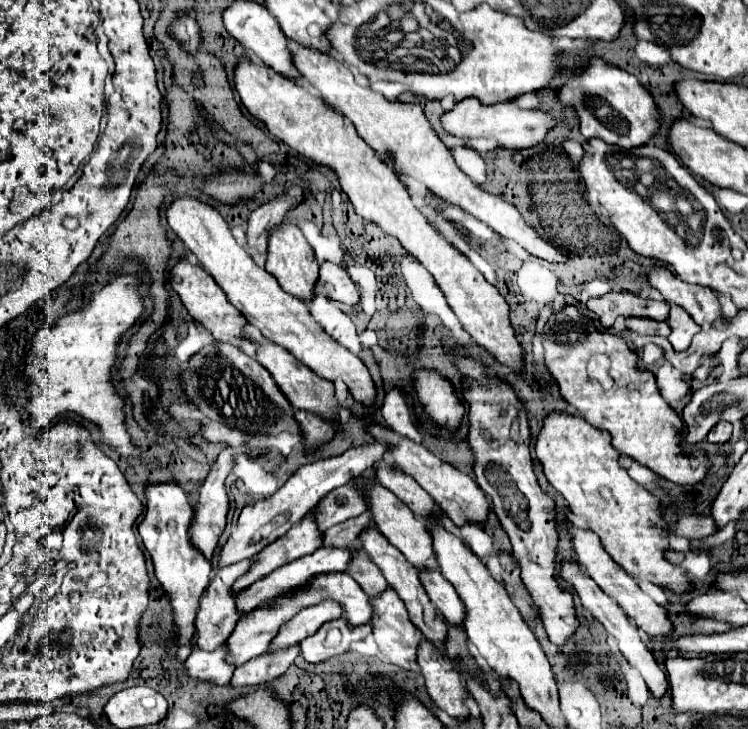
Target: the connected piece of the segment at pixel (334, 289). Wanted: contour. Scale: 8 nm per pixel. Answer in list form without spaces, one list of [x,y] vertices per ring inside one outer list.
[[[324,263],[324,267],[320,269],[320,281],[316,283],[316,293],[350,307],[360,303],[358,287],[354,285],[346,269],[336,263]]]

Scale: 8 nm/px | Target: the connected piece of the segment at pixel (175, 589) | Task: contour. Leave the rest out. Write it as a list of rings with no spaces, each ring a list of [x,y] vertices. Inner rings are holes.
[[[160,483],[160,485],[146,485],[146,513],[142,523],[138,525],[140,537],[148,553],[152,555],[156,577],[170,601],[174,613],[174,627],[176,627],[176,645],[178,661],[186,661],[192,653],[192,637],[194,637],[194,619],[198,611],[198,601],[204,589],[210,583],[212,565],[188,545],[188,521],[192,521],[192,505],[188,503],[188,495],[178,483]]]

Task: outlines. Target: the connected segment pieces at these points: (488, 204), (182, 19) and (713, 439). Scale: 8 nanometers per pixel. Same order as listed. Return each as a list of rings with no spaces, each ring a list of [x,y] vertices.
[[[292,45],[292,53],[296,55],[296,67],[300,69],[302,77],[312,83],[312,87],[322,95],[326,105],[330,105],[334,111],[348,117],[358,135],[378,153],[384,157],[384,149],[392,149],[396,153],[396,161],[400,161],[400,169],[404,169],[404,175],[410,175],[424,183],[430,191],[434,191],[444,201],[462,207],[478,221],[490,225],[500,237],[516,241],[522,249],[532,253],[534,257],[540,257],[550,263],[568,263],[568,253],[564,253],[560,247],[556,247],[550,241],[544,241],[532,225],[524,221],[524,217],[518,213],[518,209],[504,201],[502,197],[490,195],[476,187],[454,163],[450,151],[446,145],[438,139],[436,131],[428,123],[424,111],[420,105],[414,103],[390,103],[380,93],[360,87],[354,79],[354,75],[334,57],[324,57],[322,53],[316,53],[314,49],[304,49],[300,45]]]
[[[180,15],[176,21],[172,21],[172,37],[176,37],[188,53],[196,53],[200,49],[200,29],[198,21],[192,15]]]
[[[720,421],[718,425],[712,427],[712,431],[708,433],[706,439],[710,443],[726,443],[726,441],[730,441],[730,437],[732,437],[732,425],[728,421]]]

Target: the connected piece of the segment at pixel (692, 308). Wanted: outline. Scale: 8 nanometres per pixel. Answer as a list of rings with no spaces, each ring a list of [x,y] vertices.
[[[666,267],[652,269],[650,279],[652,279],[650,281],[652,287],[658,289],[668,303],[680,305],[700,327],[714,325],[716,321],[726,319],[722,315],[722,307],[710,287],[682,283]]]

